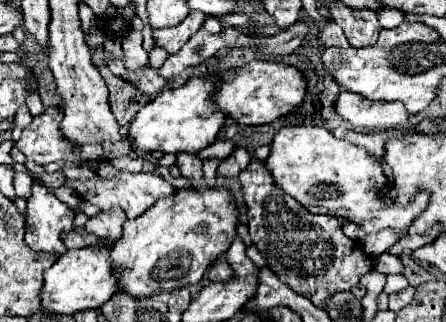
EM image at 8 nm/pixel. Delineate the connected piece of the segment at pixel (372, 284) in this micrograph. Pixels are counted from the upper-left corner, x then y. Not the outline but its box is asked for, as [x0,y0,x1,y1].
[361,271,385,303]

